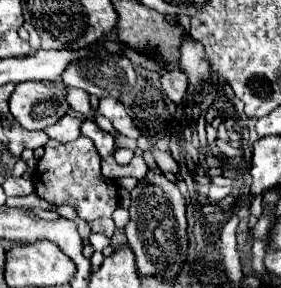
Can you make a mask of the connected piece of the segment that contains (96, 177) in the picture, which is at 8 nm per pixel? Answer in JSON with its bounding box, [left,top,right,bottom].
[32,136,120,238]

